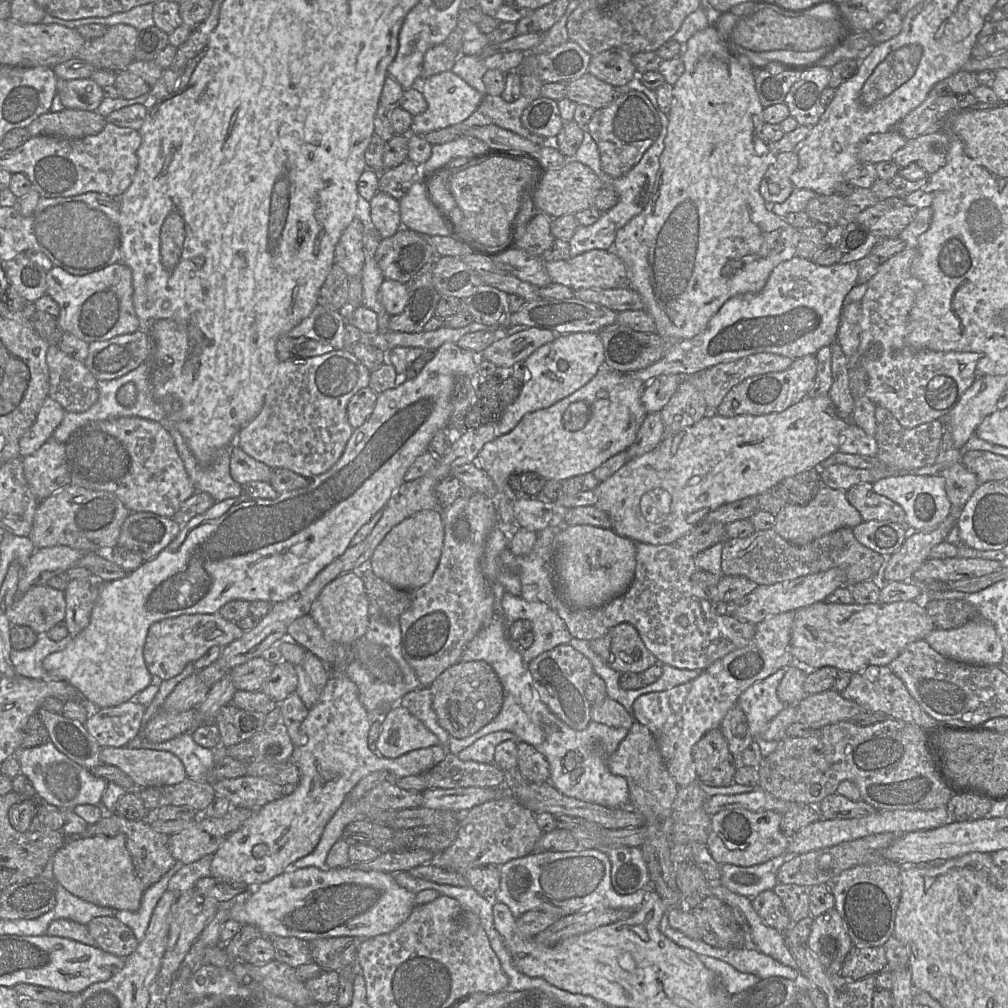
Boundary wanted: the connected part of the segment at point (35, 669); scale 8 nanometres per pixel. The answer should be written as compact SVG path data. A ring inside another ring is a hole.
M46 632L38 633L36 642L29 648L10 652L10 659L17 675L28 678L47 679L49 675L42 666L43 659L49 654L63 649L71 638L69 636L60 641L49 638Z

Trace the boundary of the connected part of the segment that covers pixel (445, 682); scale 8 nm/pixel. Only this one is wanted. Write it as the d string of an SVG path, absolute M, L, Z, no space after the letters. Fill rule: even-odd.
M459 661L455 663L454 665L447 668L444 672L442 672L430 685L431 686L431 693L432 693L432 708L437 716L437 720L439 725L453 738L457 739L463 739L466 738L477 731L479 731L481 728L483 728L485 725L490 723L501 711L504 703L506 701L509 701L509 695L508 690L506 687L506 683L503 683L500 676L495 672L494 668L486 663L485 661Z

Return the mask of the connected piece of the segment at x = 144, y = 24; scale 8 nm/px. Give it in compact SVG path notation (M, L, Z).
M147 3L136 6L126 12L114 13L107 17L88 17L75 20L63 20L53 17L46 12L41 23L54 23L72 29L76 29L85 24L104 24L106 26L112 26L123 23L135 27L138 31L142 31L155 25L153 7L154 3Z

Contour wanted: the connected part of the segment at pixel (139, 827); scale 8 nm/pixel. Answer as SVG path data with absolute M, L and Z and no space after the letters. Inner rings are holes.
M106 813L95 824L88 825L86 830L79 834L67 835L65 842L70 840L89 838L93 836L115 837L123 834L126 837L126 847L131 856L135 873L145 889L151 887L174 866L176 860L172 857L169 847L169 835L156 832L150 826L149 820L129 820L116 813Z

